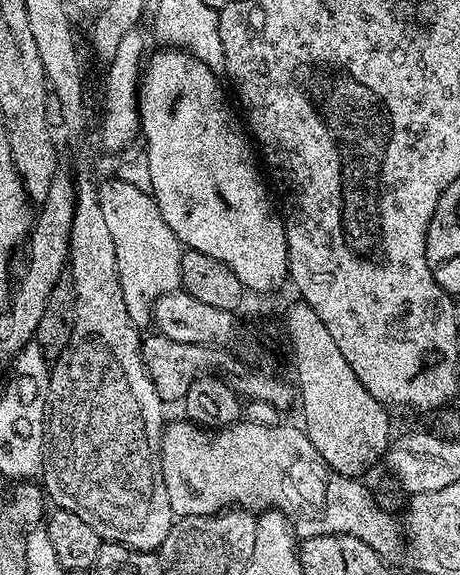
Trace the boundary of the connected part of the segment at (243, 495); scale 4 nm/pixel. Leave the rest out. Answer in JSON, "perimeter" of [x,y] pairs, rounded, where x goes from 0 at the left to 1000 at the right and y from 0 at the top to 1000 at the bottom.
{"perimeter":[[[391,730],[393,734],[370,732],[359,746],[350,750],[350,812],[354,814],[354,842],[363,842],[363,870],[372,870],[372,890],[385,901],[413,901],[415,897],[450,897],[452,894],[476,894],[483,887],[500,883],[522,883],[526,887],[548,887],[552,890],[574,890],[583,885],[611,887],[615,897],[628,903],[630,915],[637,917],[639,929],[648,937],[674,936],[676,932],[711,932],[713,929],[761,929],[789,946],[807,946],[815,960],[824,960],[830,970],[852,972],[852,963],[863,963],[872,957],[872,915],[811,868],[811,859],[791,845],[783,830],[759,831],[724,819],[702,800],[702,793],[687,784],[685,776],[670,762],[665,751],[652,739],[583,741],[580,737],[554,737],[535,730],[517,730],[500,736],[498,741],[448,746],[424,734]]]}

